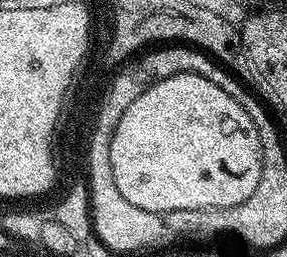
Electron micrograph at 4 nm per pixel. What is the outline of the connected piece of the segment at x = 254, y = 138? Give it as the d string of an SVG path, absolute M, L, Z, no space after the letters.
M179 74L151 84L143 94L139 94L139 98L135 98L135 102L131 102L131 106L127 106L127 114L123 114L123 118L119 118L119 126L115 126L115 134L109 145L111 146L111 174L115 174L115 186L119 190L119 194L123 194L123 198L127 198L127 202L131 202L131 206L135 206L138 213L141 214L145 214L145 212L164 214L171 210L239 206L245 199L251 198L255 186L259 186L261 139L257 133L255 122L249 117L247 110L243 110L243 106L239 106L239 102L235 102L235 98L231 98L231 94L219 90L219 86L215 86L215 82L211 82L199 74Z

